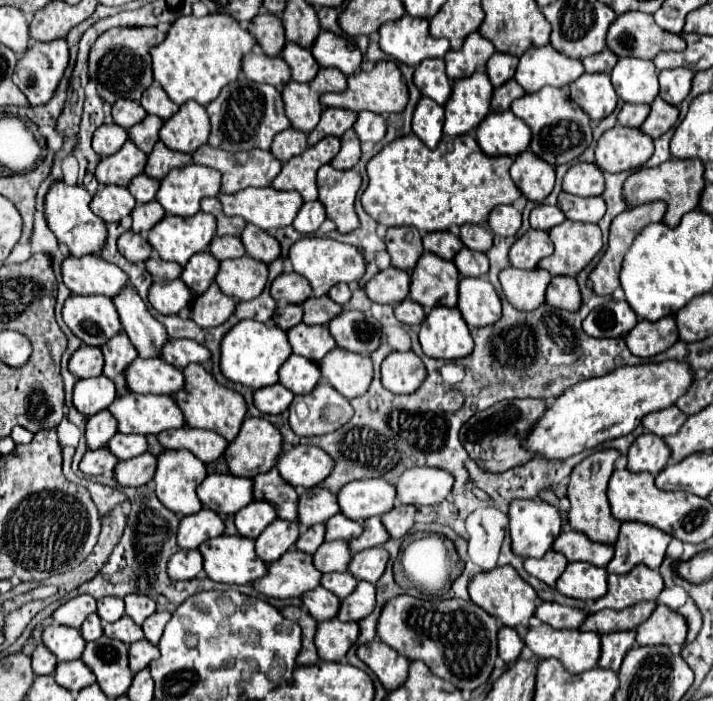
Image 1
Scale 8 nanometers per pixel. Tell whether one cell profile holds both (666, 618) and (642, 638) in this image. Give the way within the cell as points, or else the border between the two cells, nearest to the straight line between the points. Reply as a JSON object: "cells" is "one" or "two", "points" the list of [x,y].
{"cells":"one","points":[[653,627]]}

